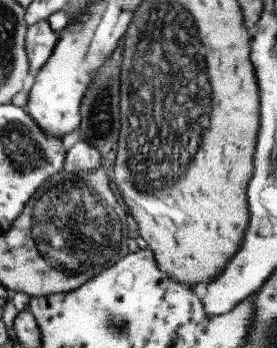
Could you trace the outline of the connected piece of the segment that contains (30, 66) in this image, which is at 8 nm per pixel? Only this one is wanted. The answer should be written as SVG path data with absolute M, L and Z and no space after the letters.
M39 19L27 27L24 41L25 55L27 55L27 78L22 88L29 90L36 71L47 61L47 57L58 40L49 27L49 21Z

